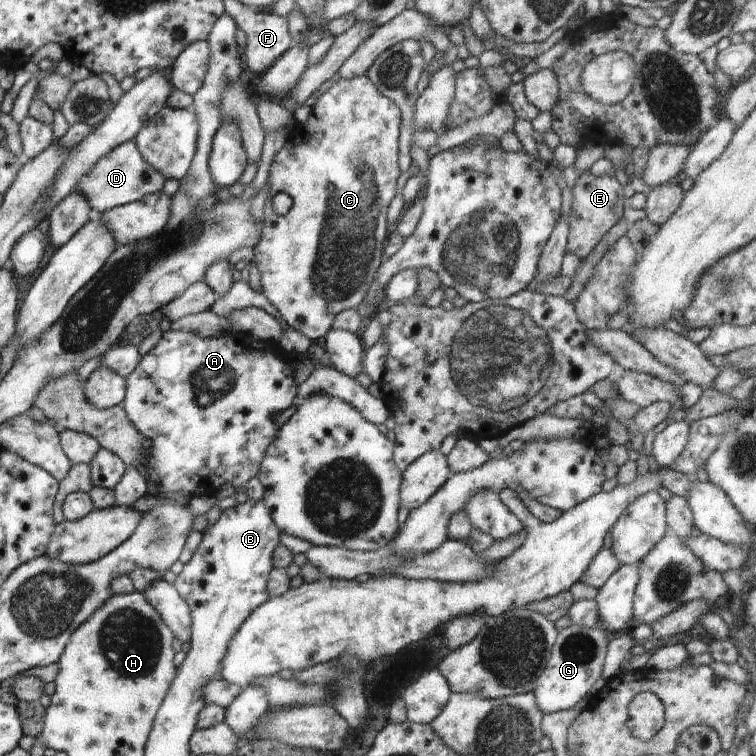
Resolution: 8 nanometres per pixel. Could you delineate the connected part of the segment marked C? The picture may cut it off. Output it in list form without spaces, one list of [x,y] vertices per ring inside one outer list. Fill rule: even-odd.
[[[360,75],[353,79],[342,77],[335,83],[324,87],[311,101],[311,113],[305,122],[297,122],[291,130],[286,143],[273,157],[268,174],[268,198],[263,206],[264,218],[261,226],[261,237],[255,244],[254,254],[258,270],[261,276],[263,295],[270,304],[280,312],[282,320],[292,326],[294,330],[302,332],[312,341],[320,341],[323,336],[333,327],[334,319],[340,312],[348,309],[356,309],[368,294],[368,289],[375,279],[378,267],[384,261],[384,245],[391,233],[387,223],[387,210],[390,201],[397,194],[397,180],[402,172],[399,170],[399,132],[401,114],[399,108],[389,98],[378,92],[367,75]],[[279,192],[286,192],[292,198],[292,207],[285,215],[275,215],[269,200]]]

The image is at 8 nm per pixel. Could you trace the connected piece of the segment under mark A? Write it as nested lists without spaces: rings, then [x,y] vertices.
[[[167,331],[163,333],[159,342],[148,354],[141,357],[126,381],[126,392],[122,402],[122,407],[126,411],[130,422],[141,432],[141,434],[151,440],[152,447],[147,452],[146,462],[143,466],[146,478],[152,480],[158,487],[158,492],[162,496],[174,496],[174,494],[185,494],[190,498],[200,495],[215,495],[220,486],[232,484],[237,492],[242,491],[244,483],[252,477],[257,476],[260,463],[263,461],[266,449],[272,444],[277,435],[274,424],[274,416],[284,410],[288,410],[296,400],[299,384],[294,379],[294,370],[289,370],[288,366],[272,351],[257,350],[246,343],[234,340],[230,334],[220,337],[203,337],[191,332]]]

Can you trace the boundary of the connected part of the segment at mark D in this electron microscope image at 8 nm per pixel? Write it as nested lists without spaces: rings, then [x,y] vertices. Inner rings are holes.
[[[134,140],[126,141],[113,148],[106,156],[99,158],[88,172],[80,177],[77,188],[89,207],[93,215],[101,215],[114,207],[125,205],[142,199],[146,195],[151,195],[162,190],[165,178],[149,165],[144,157],[138,152]]]

